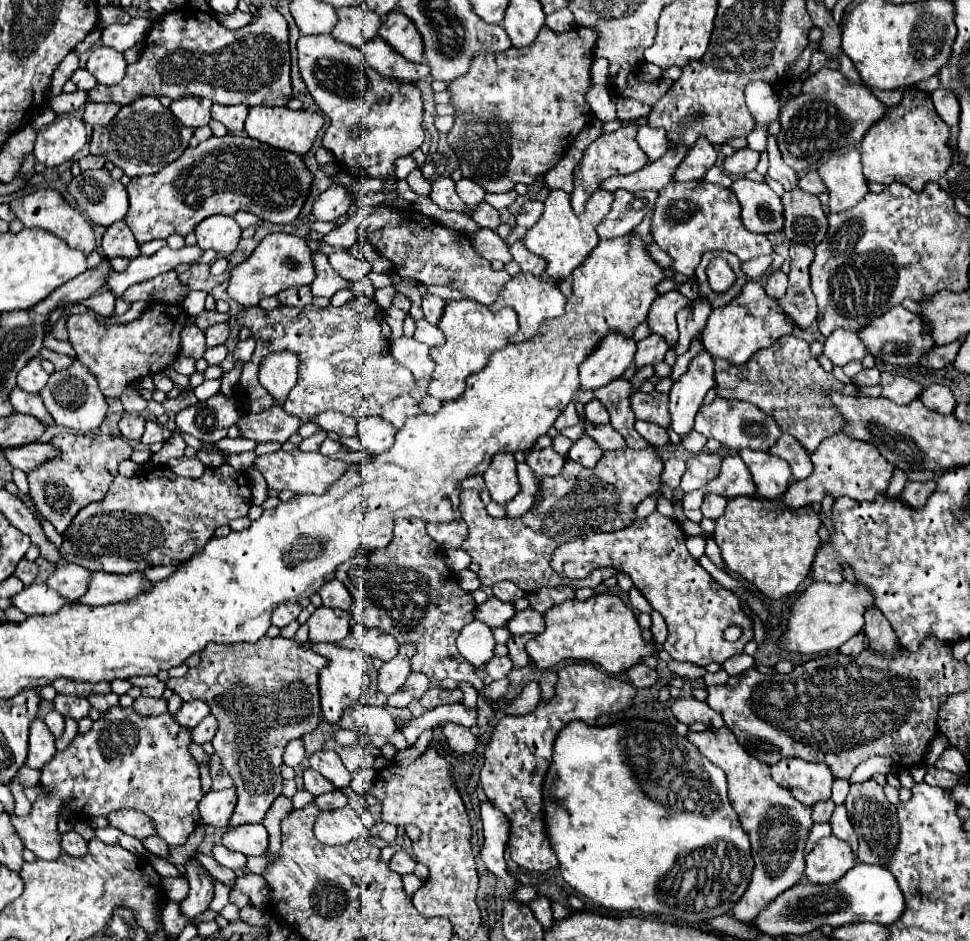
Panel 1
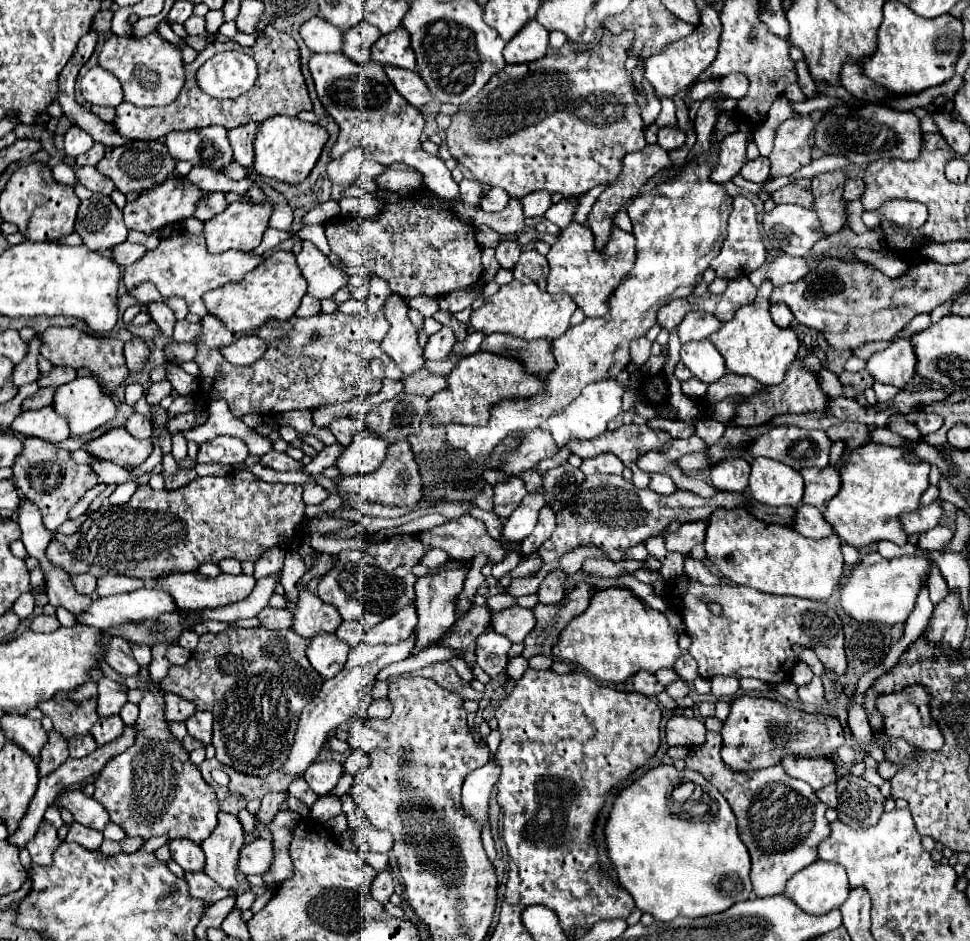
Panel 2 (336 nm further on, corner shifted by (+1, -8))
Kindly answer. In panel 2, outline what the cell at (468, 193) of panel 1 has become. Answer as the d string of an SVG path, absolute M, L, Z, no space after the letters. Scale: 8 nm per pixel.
M490 188L490 192L480 200L480 208L484 212L502 212L508 204L510 196L500 188Z

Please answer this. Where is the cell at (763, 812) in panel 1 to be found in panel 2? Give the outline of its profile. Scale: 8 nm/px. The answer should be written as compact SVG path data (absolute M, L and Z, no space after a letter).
M716 732L706 734L706 742L690 748L686 768L700 772L728 800L736 820L740 838L752 858L752 886L756 896L776 896L792 874L818 860L818 844L828 838L830 824L824 818L826 806L818 800L808 782L784 774L784 768L770 766L752 772L732 772L720 758L722 738Z

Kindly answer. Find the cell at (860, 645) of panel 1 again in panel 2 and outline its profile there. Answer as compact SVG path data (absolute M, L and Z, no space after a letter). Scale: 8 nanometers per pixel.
M868 442L856 448L850 462L840 470L842 488L824 506L822 514L832 522L834 534L854 548L862 548L862 540L868 544L888 540L902 546L907 543L907 535L902 529L900 514L920 506L920 498L930 486L928 474L930 466L924 462L908 462L904 448Z

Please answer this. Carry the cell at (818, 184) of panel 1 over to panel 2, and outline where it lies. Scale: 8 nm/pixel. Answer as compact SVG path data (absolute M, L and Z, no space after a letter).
M852 178L852 180L848 180L846 182L846 186L844 186L844 198L846 200L860 200L860 196L862 196L862 192L864 192L864 180L862 178Z

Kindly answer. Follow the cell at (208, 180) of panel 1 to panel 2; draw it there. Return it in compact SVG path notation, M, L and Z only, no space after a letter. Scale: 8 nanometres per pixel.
M176 178L176 180L166 180L160 186L154 186L152 190L148 190L146 194L142 194L136 202L128 202L124 212L124 222L130 230L140 230L146 234L152 234L154 228L162 228L166 224L174 224L180 218L188 218L194 214L196 210L196 202L200 198L204 198L206 194L202 190L198 190L192 182L188 182L186 178Z

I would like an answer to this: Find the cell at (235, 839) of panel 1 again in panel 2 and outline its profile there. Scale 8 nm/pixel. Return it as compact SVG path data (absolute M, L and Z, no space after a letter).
M258 838L252 844L246 844L240 850L240 860L238 860L238 870L242 874L266 874L272 866L274 860L274 848L272 840L268 838Z

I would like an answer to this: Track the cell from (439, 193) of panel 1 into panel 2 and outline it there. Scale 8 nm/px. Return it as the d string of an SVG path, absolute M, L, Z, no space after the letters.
M464 178L464 180L460 182L460 196L462 196L462 200L464 200L466 204L476 206L476 204L480 202L480 198L482 198L482 184L480 184L478 180L468 180L468 178Z

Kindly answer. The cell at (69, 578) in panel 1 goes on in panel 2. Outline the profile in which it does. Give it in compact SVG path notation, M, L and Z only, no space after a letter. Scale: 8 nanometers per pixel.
M108 574L104 578L98 578L98 596L112 596L120 592L134 592L138 588L144 588L146 582L140 582L140 578L124 578L118 574Z

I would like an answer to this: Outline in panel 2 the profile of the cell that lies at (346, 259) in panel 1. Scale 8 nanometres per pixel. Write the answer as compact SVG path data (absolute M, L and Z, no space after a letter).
M352 276L348 280L348 288L352 298L364 302L368 298L368 290L370 290L370 276Z

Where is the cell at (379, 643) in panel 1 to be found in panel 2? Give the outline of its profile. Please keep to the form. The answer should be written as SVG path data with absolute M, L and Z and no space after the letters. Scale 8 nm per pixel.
M404 606L400 612L394 616L386 618L384 622L376 624L366 632L364 642L370 646L376 644L396 644L404 638L408 638L414 632L418 618L416 618L416 608L414 606Z

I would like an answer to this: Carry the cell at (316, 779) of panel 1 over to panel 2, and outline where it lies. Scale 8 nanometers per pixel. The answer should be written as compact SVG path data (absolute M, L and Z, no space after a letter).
M300 776L300 778L294 778L290 782L290 788L288 788L288 796L294 796L298 800L302 800L306 806L312 806L316 800L318 800L318 794L306 784L306 780Z

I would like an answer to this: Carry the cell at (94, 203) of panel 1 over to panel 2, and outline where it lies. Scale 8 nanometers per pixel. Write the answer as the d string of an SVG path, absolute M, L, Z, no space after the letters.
M92 194L78 208L74 230L80 234L82 244L92 252L102 252L116 244L122 244L128 236L122 212L104 194Z

